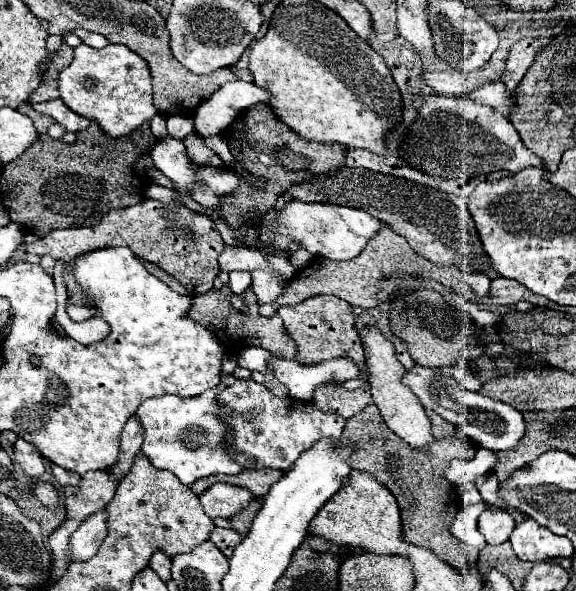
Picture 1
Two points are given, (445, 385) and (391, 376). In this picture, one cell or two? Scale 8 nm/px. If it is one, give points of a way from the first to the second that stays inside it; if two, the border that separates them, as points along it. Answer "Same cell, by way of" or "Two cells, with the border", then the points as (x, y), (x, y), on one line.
Two cells, with the border (406, 370), (402, 379), (403, 384), (411, 389), (411, 392), (415, 394), (419, 402), (426, 408), (426, 411)

